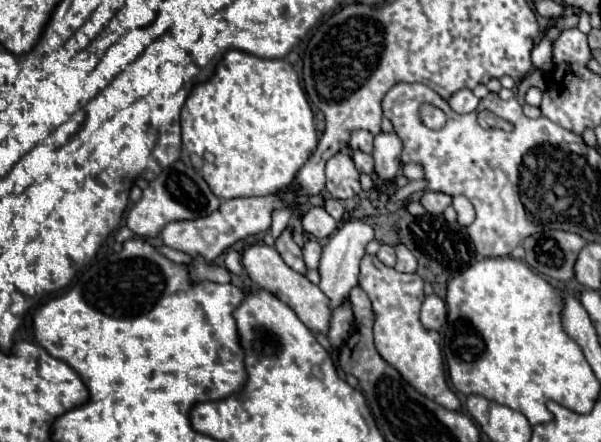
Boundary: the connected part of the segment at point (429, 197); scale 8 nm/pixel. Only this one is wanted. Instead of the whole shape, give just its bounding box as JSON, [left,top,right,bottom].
[420,191,452,213]

